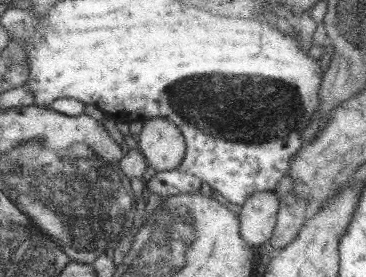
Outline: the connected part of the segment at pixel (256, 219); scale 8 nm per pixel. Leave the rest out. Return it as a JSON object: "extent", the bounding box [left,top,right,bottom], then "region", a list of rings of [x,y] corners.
{"extent":[241,191,281,247],"region":[[[271,191],[257,193],[241,206],[242,237],[249,245],[258,247],[274,237],[279,208],[281,201]]]}

